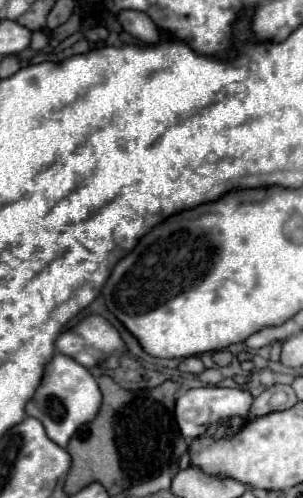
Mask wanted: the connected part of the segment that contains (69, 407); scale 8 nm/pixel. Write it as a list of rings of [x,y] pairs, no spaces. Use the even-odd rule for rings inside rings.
[[[55,354],[53,360],[45,366],[45,376],[39,384],[39,388],[35,390],[33,398],[27,402],[25,412],[27,416],[39,418],[47,430],[47,436],[59,444],[59,446],[67,446],[67,442],[71,440],[71,436],[75,434],[75,430],[85,424],[91,422],[101,406],[101,390],[97,386],[97,380],[93,378],[93,374],[81,366],[79,362],[75,362],[73,358],[65,356],[65,354]]]

